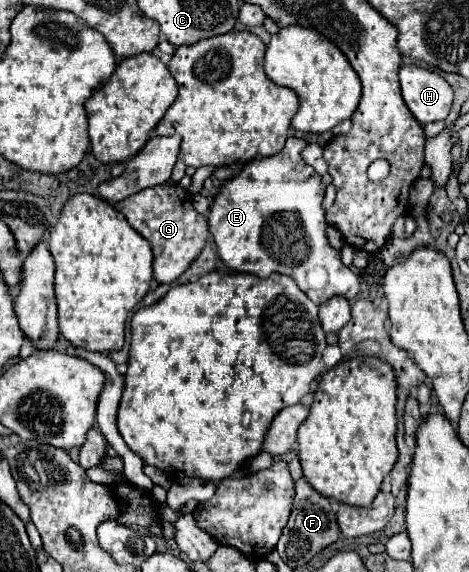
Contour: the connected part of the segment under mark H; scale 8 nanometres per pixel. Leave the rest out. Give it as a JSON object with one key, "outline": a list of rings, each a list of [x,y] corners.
{"outline":[[[403,65],[399,77],[403,99],[421,125],[441,121],[449,115],[453,89],[439,73],[415,65]]]}

